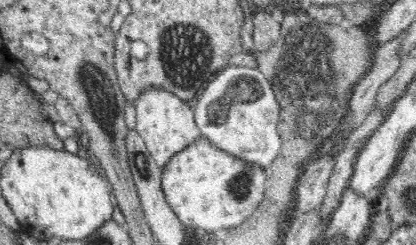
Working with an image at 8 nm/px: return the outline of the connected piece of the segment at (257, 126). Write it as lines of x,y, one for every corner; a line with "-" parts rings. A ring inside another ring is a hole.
228,65
215,72
208,84
201,90
193,101
193,115
195,123
201,131
201,136
209,139
215,147
230,155
237,156
241,160
263,169
276,159
280,153
281,139
278,133
280,123
280,103
275,97
269,81
259,69

